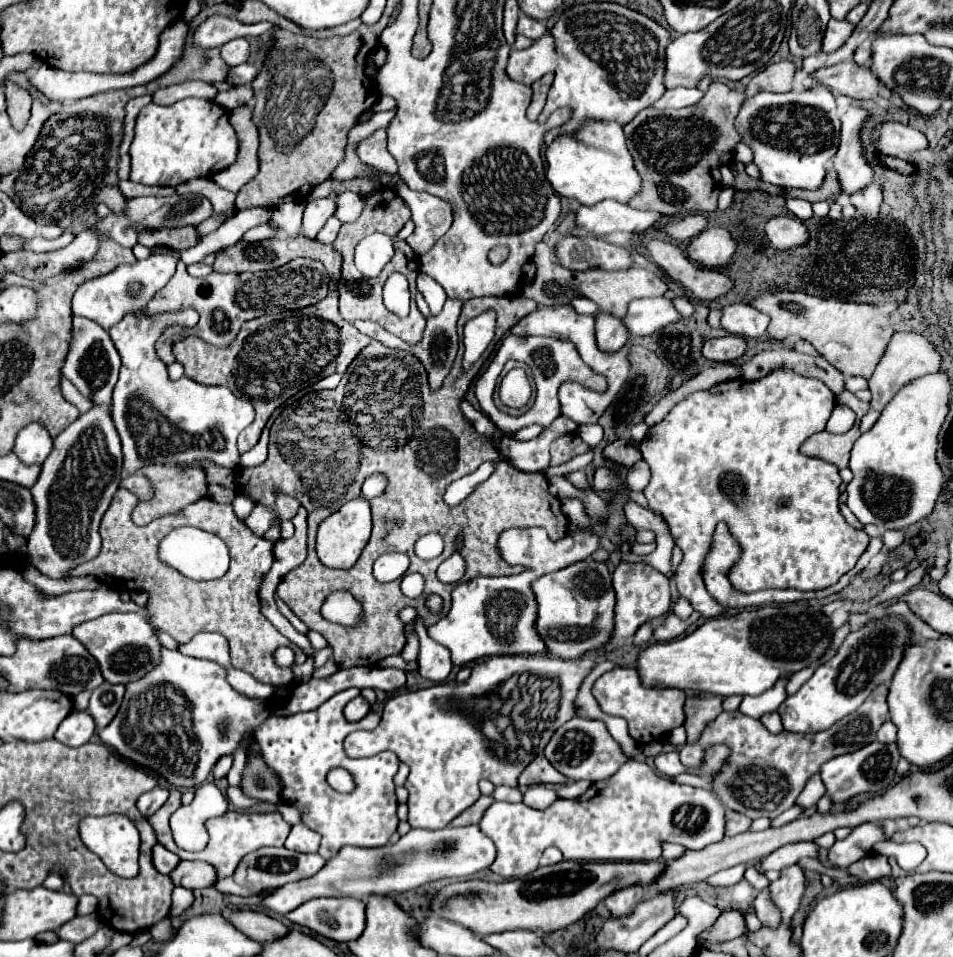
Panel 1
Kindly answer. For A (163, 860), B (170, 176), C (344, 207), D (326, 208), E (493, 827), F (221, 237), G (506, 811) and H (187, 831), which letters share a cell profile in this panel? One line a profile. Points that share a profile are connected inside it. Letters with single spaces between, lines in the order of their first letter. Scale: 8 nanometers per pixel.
A
B
C
D
E G
F
H

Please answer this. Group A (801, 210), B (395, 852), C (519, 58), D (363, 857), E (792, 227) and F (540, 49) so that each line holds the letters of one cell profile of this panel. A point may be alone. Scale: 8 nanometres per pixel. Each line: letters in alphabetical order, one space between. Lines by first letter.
A
B D
C F
E

